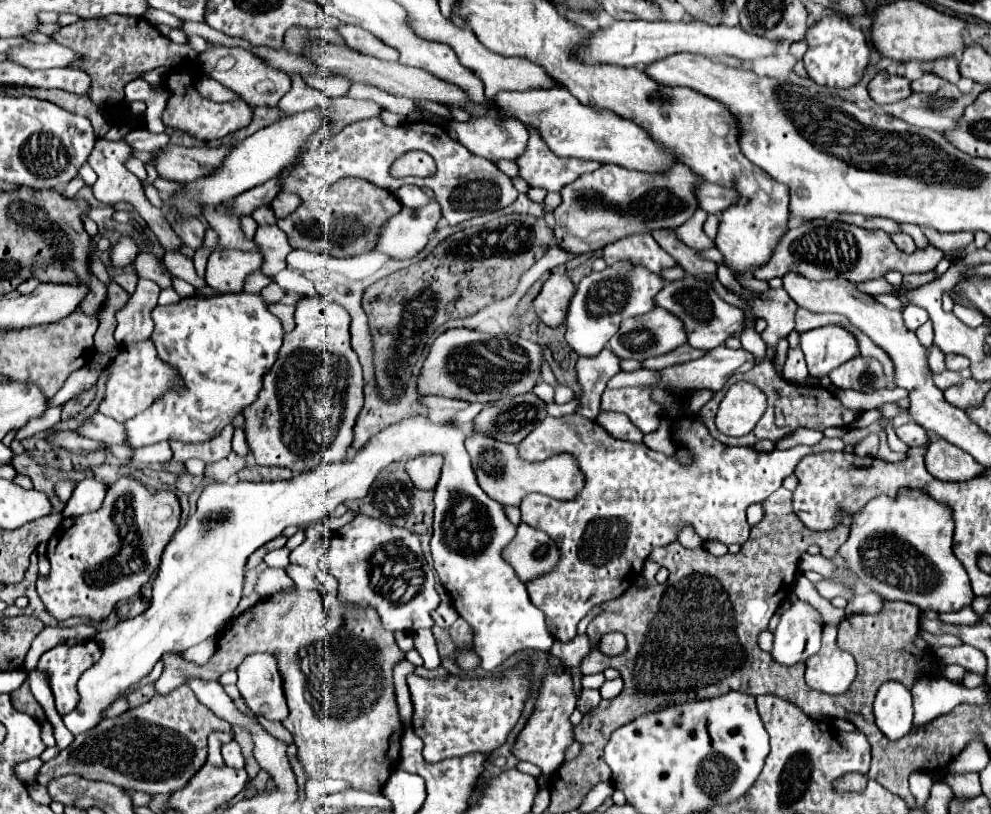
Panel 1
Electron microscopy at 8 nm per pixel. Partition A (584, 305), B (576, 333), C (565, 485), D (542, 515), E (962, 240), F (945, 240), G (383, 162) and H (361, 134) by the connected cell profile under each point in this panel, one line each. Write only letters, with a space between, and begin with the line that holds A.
A B
C
D
E F
G H

